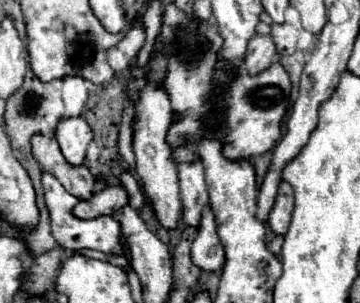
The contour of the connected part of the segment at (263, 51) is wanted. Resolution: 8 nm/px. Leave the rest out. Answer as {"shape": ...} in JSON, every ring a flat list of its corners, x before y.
{"shape":[[254,36,248,44,248,52,244,58,244,70,248,74,260,74,272,62,276,62,276,46,270,36]]}

